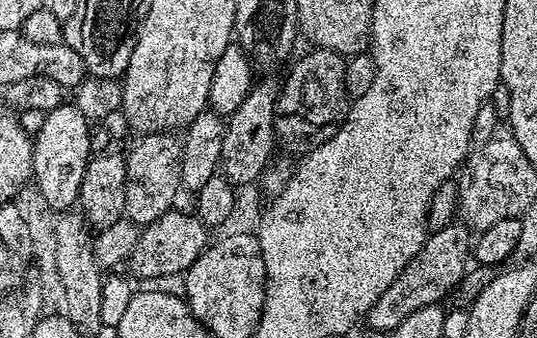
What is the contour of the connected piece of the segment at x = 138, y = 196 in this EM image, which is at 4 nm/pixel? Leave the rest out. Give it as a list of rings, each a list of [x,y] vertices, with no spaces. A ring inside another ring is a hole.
[[[164,132],[162,134],[145,134],[138,139],[139,143],[132,148],[131,151],[126,151],[125,157],[127,160],[127,168],[125,170],[125,216],[129,221],[134,222],[136,226],[142,228],[148,226],[153,220],[157,220],[161,216],[165,216],[167,210],[172,209],[176,205],[175,197],[178,196],[179,190],[181,191],[181,183],[179,180],[179,165],[181,164],[181,156],[183,155],[183,144],[178,137],[171,132]]]

